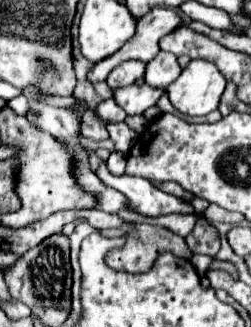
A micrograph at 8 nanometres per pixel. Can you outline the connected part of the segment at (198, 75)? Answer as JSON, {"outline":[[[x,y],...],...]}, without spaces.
{"outline":[[[192,59],[180,77],[166,87],[166,93],[180,113],[200,117],[218,109],[224,87],[226,79],[214,63]]]}

